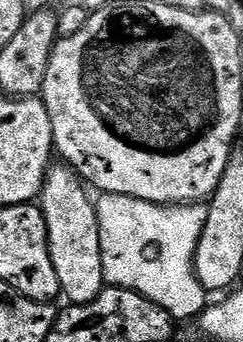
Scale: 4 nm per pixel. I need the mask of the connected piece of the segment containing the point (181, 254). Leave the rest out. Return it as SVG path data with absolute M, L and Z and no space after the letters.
M101 193L96 198L97 218L101 228L101 254L105 280L110 286L130 289L166 309L174 319L200 318L207 308L207 292L196 275L194 261L197 244L208 219L204 204L158 205L121 194Z

